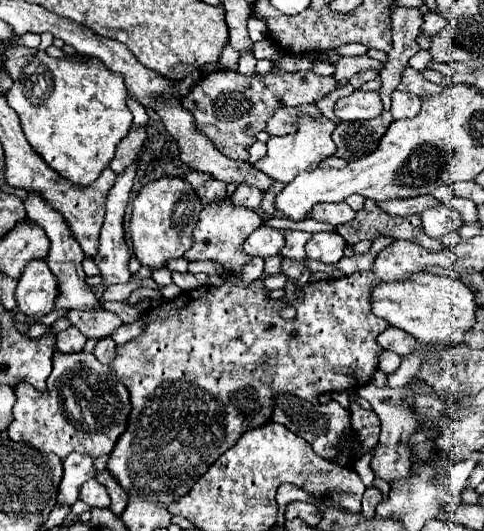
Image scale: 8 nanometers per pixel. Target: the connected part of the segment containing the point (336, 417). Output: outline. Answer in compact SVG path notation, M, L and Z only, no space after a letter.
M280 393L274 399L274 403L276 403L274 415L272 415L274 423L280 423L286 429L290 429L292 433L296 433L298 437L306 439L318 457L328 459L328 461L334 461L338 457L338 447L340 447L344 435L350 431L350 411L348 409L344 409L336 401L330 401L326 405L312 405L290 393Z

